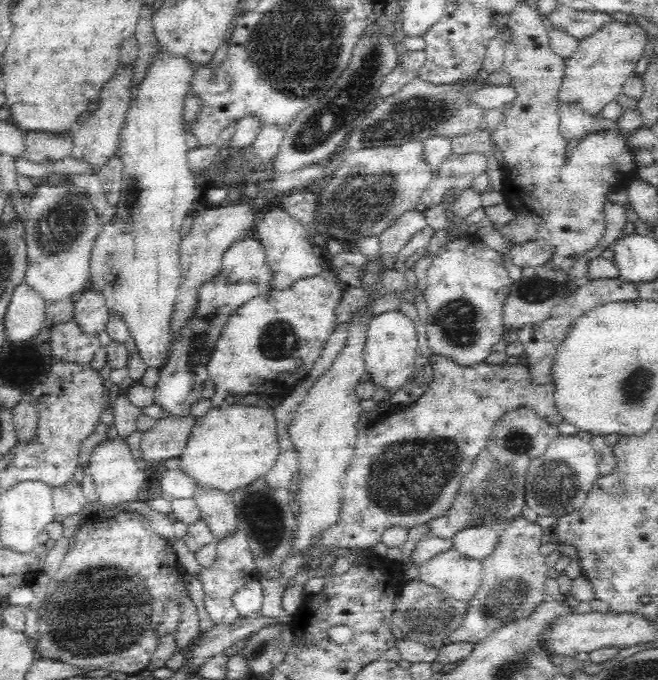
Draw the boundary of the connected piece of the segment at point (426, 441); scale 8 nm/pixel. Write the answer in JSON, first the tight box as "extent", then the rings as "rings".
{"extent":[323,356,562,552],"rings":[[[431,356],[434,374],[430,390],[423,394],[408,411],[390,414],[375,425],[360,427],[355,456],[346,478],[344,502],[340,510],[340,522],[323,536],[324,547],[342,547],[354,552],[374,547],[380,542],[380,533],[389,526],[405,528],[418,526],[443,511],[456,494],[464,472],[468,472],[472,460],[480,454],[491,436],[492,428],[507,413],[528,408],[530,413],[550,426],[557,426],[562,419],[556,415],[552,396],[553,383],[532,386],[527,381],[528,369],[519,363],[478,364],[462,367],[451,360]]]}

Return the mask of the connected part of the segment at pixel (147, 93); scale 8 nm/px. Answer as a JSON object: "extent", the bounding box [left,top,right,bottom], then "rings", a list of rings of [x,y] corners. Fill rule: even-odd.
{"extent":[86,54,196,373],"rings":[[[159,54],[157,64],[148,72],[146,80],[144,80],[144,84],[142,84],[142,88],[140,88],[140,94],[138,94],[138,98],[136,98],[136,104],[134,104],[134,106],[129,106],[119,134],[118,152],[122,160],[120,196],[118,196],[118,202],[116,202],[116,206],[113,208],[113,213],[110,215],[110,218],[102,223],[101,229],[93,238],[93,247],[91,248],[89,260],[89,277],[86,284],[86,291],[101,297],[108,318],[114,318],[115,316],[117,320],[125,324],[125,328],[128,329],[129,336],[132,337],[132,342],[135,344],[137,355],[145,368],[156,370],[156,372],[159,373],[168,361],[169,348],[171,345],[173,304],[179,281],[179,246],[182,240],[182,234],[180,234],[180,232],[182,232],[182,222],[184,222],[184,219],[190,212],[190,208],[192,208],[192,204],[194,204],[196,200],[196,176],[190,170],[186,156],[189,148],[186,146],[185,134],[181,131],[179,125],[181,96],[184,94],[185,88],[190,85],[191,74],[194,69],[195,67],[188,65],[186,62],[171,59],[170,55],[164,59],[160,59]]]}

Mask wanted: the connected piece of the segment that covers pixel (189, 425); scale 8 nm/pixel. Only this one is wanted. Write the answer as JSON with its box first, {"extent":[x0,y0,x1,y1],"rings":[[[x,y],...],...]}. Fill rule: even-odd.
{"extent":[140,416,197,464],"rings":[[[165,416],[142,435],[140,454],[146,464],[176,458],[197,422],[194,416]]]}

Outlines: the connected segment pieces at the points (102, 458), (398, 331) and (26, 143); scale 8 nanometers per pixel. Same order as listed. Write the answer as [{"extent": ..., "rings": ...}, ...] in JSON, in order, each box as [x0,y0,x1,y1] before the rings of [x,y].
[{"extent":[89,438,145,512],"rings":[[[118,438],[112,442],[106,441],[96,446],[92,456],[89,459],[90,477],[94,481],[94,490],[96,491],[96,506],[100,506],[100,512],[115,510],[116,506],[132,502],[136,504],[140,488],[145,482],[145,474],[138,470],[137,464],[133,459],[128,444],[120,443]]]},{"extent":[361,311,417,397],"rings":[[[401,311],[383,312],[370,318],[361,350],[364,380],[370,381],[378,390],[384,390],[386,397],[396,394],[411,376],[417,346],[414,322]]]},{"extent":[19,132,71,166],"rings":[[[30,132],[23,135],[23,149],[19,158],[24,158],[36,166],[52,166],[68,157],[71,148],[71,137]]]}]

